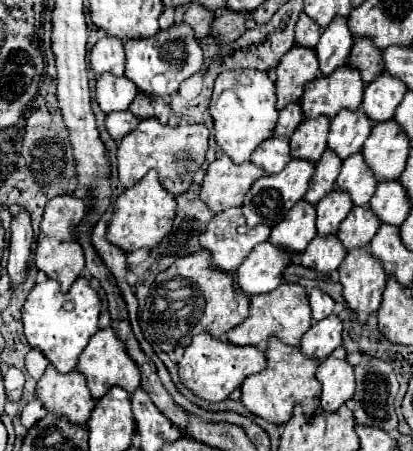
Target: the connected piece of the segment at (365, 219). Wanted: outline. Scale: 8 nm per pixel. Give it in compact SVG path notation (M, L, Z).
M353 206L347 218L341 222L337 236L341 238L347 250L353 250L369 244L375 232L379 230L379 226L381 226L381 220L369 206Z

